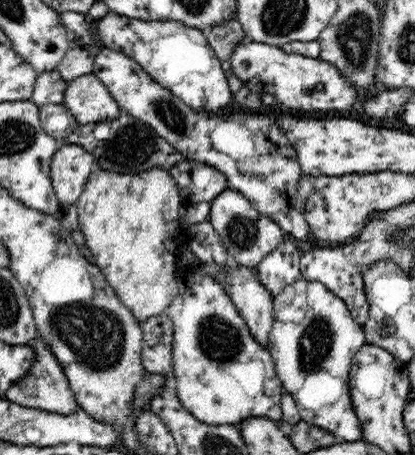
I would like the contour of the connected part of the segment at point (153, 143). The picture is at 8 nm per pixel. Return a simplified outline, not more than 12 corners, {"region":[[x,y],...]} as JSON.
{"region":[[121,112],[97,140],[95,123],[60,144],[81,144],[96,168],[139,174],[186,160],[151,125]]}

